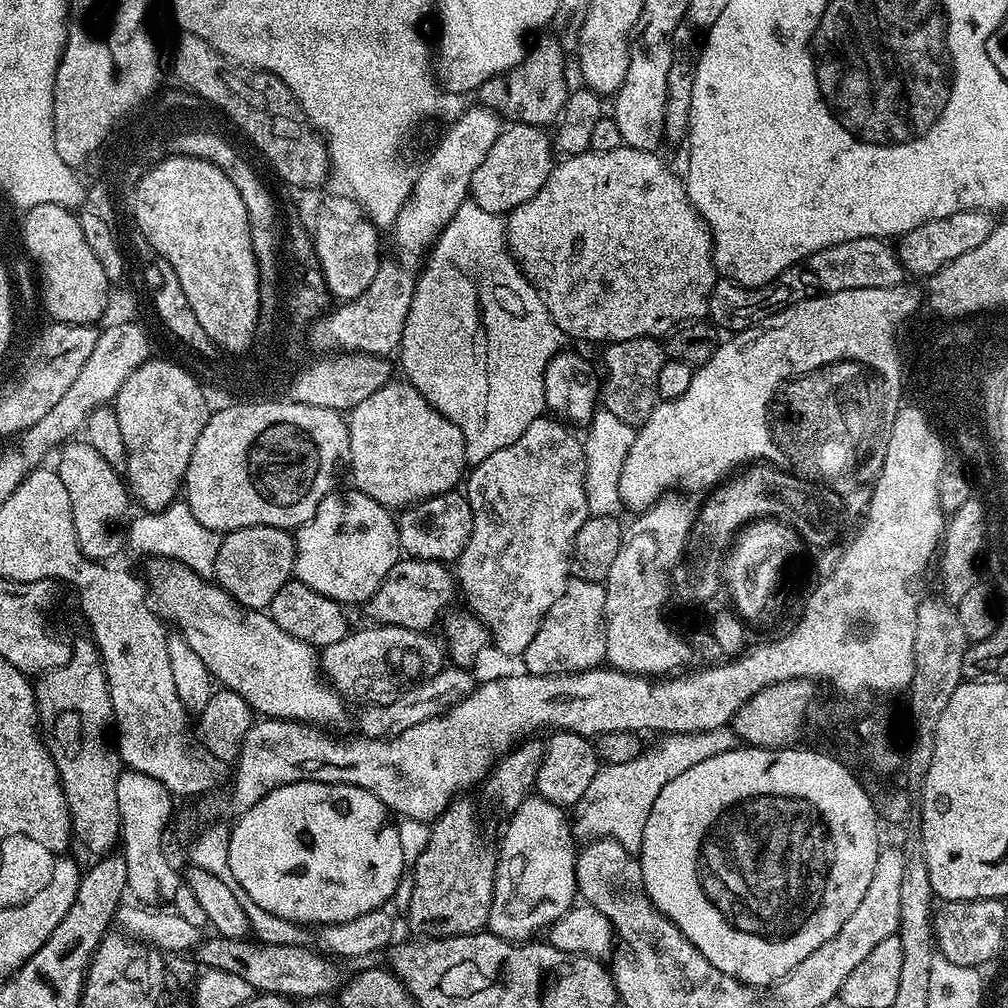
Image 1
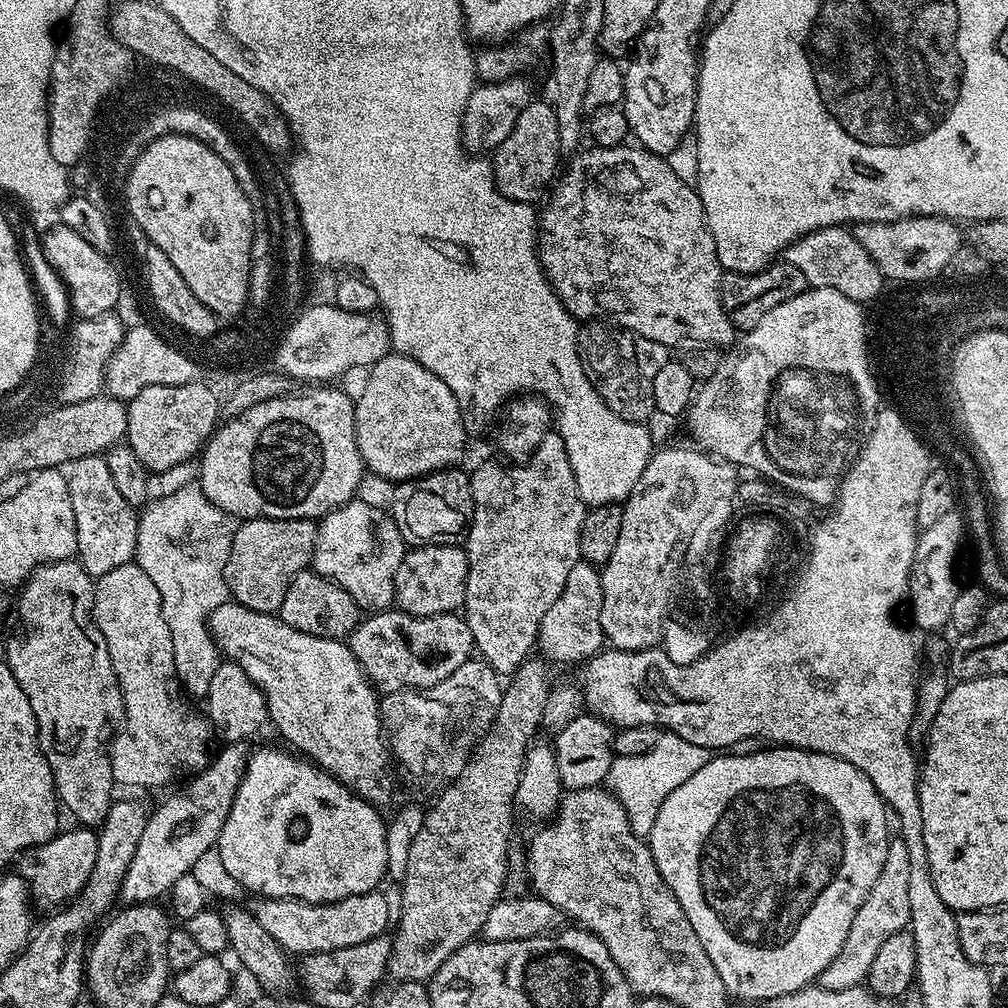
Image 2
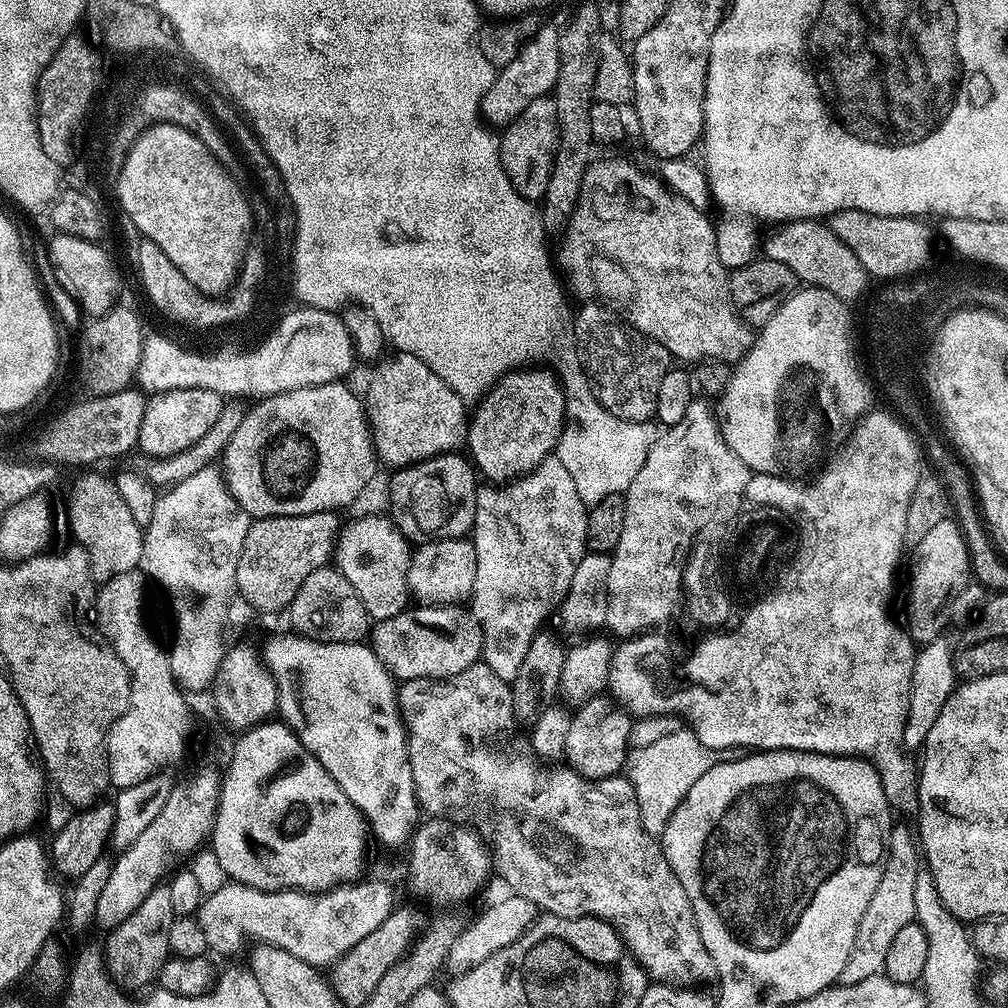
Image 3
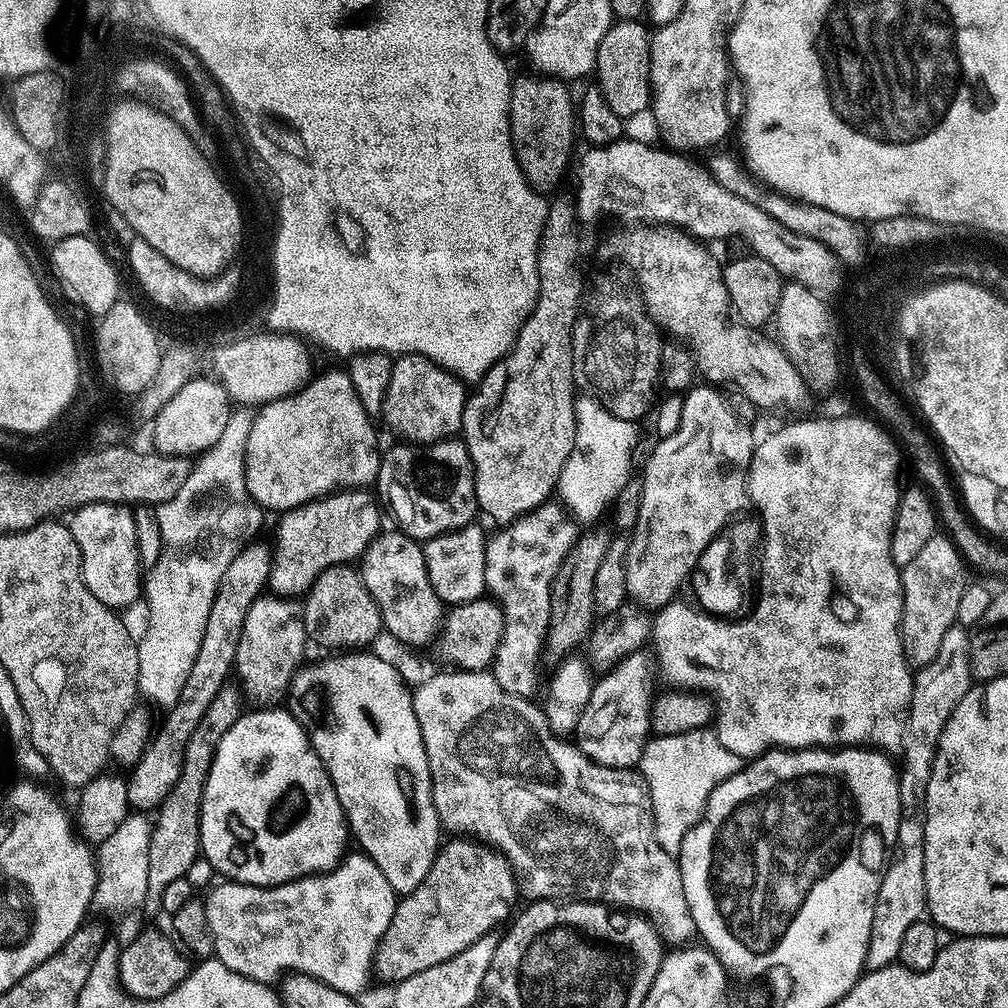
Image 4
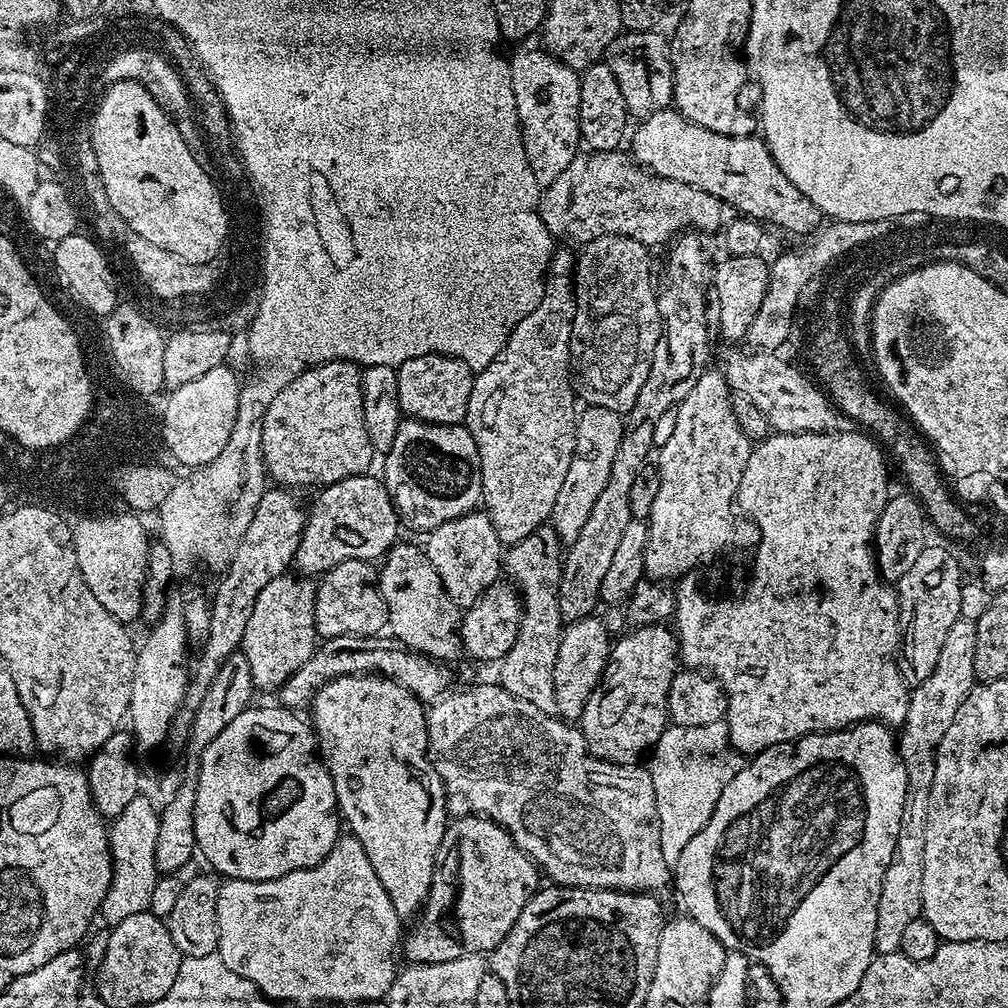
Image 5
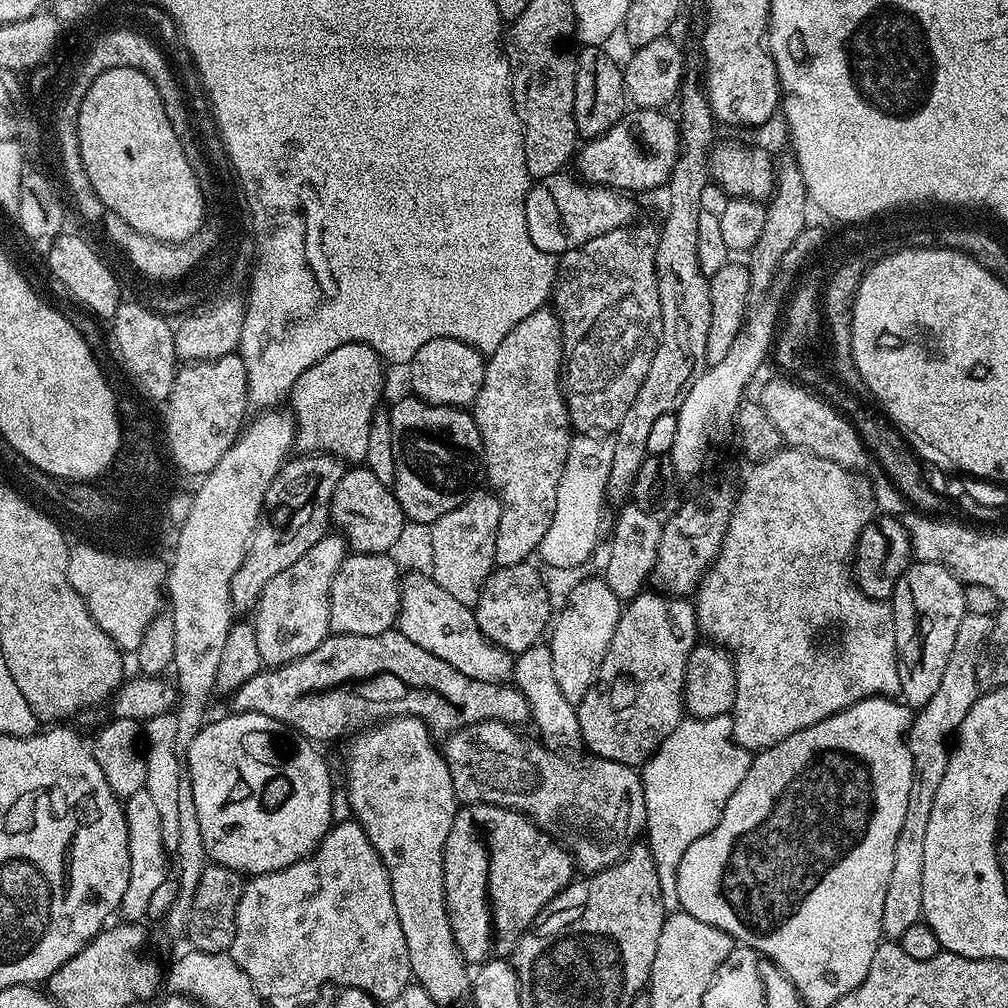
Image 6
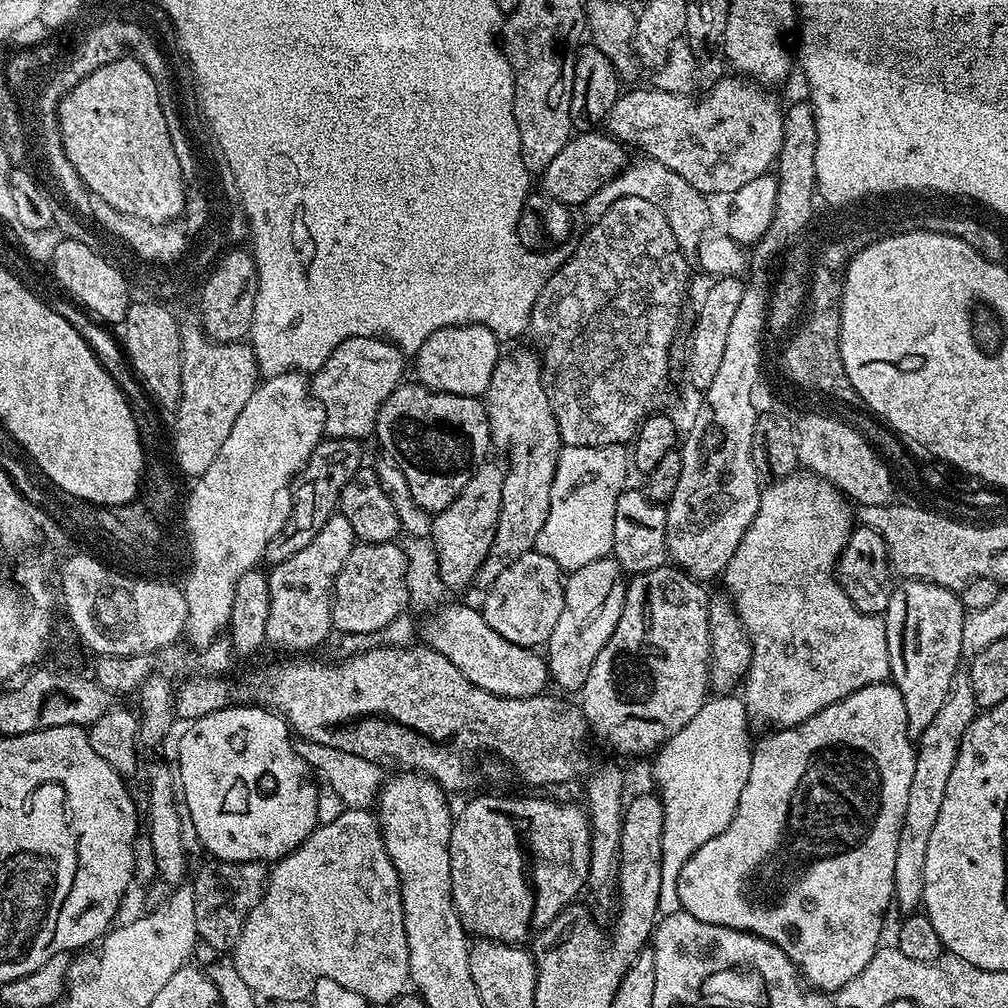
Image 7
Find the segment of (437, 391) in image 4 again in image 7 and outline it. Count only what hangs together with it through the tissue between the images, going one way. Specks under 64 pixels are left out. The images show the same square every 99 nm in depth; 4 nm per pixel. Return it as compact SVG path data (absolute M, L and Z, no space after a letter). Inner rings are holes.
M459 324L434 330L426 342L414 354L415 379L425 388L446 394L483 397L490 386L494 366L502 358L501 341L481 324Z

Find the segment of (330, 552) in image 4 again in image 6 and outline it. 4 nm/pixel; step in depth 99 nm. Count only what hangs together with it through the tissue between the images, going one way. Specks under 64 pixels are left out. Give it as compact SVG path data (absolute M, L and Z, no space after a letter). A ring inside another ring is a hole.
M352 466L345 471L332 495L330 520L331 516L336 523L335 531L343 536L345 545L352 552L387 553L406 521L395 491L389 485L378 482L365 466Z

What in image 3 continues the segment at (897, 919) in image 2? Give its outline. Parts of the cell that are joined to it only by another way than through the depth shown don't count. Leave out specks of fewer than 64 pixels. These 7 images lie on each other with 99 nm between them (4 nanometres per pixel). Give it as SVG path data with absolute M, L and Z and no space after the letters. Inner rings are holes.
M900 822L893 823L892 833L888 836L888 847L884 861L884 877L878 882L862 918L858 922L858 934L850 950L850 958L842 970L839 983L853 984L865 978L881 975L886 966L886 954L894 942L894 937L902 931L902 926L913 923L914 886L918 883L918 874L922 870L922 852L918 847L917 837Z

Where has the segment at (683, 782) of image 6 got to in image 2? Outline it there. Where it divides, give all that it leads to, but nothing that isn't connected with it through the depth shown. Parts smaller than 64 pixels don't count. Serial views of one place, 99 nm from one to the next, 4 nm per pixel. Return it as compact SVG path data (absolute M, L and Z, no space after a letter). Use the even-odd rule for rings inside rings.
M661 734L658 742L654 742L654 746L646 750L646 754L616 756L613 759L606 784L626 810L628 825L636 836L648 837L654 826L654 818L658 818L662 802L666 802L666 798L674 794L674 790L678 790L678 786L682 786L686 778L698 774L698 770L702 770L709 759L709 749L694 746L694 742L686 742L686 738L671 734Z

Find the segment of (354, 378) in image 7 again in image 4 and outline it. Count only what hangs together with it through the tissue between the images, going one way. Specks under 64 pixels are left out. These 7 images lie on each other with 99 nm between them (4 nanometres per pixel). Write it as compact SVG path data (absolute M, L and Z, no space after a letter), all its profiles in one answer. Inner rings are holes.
M347 371L328 372L325 376L319 376L309 380L297 392L271 400L253 415L244 455L246 486L261 509L269 513L283 514L291 508L304 507L311 500L331 496L333 492L364 490L377 483L382 452L376 449L373 417L363 408Z

